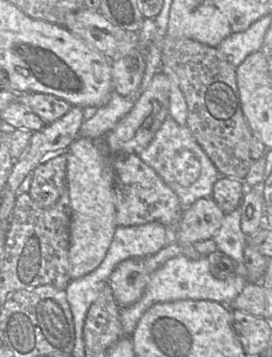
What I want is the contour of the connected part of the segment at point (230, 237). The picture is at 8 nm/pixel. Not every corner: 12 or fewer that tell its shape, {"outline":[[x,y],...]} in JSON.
{"outline":[[240,207],[225,214],[213,237],[217,250],[244,263],[248,237]]}

